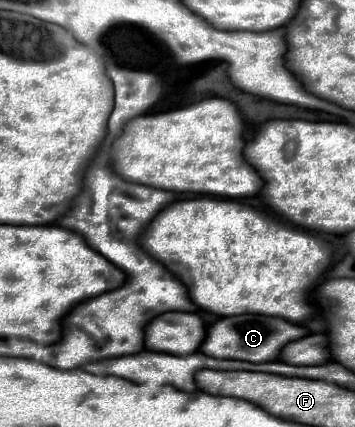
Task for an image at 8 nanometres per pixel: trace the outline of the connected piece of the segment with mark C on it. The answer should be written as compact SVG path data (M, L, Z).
M238 315L238 317L222 317L208 325L206 339L200 347L204 355L216 357L216 359L244 359L250 363L264 363L264 361L276 361L280 349L306 335L308 331L296 323L290 323L286 319L278 317L264 317L264 315Z

